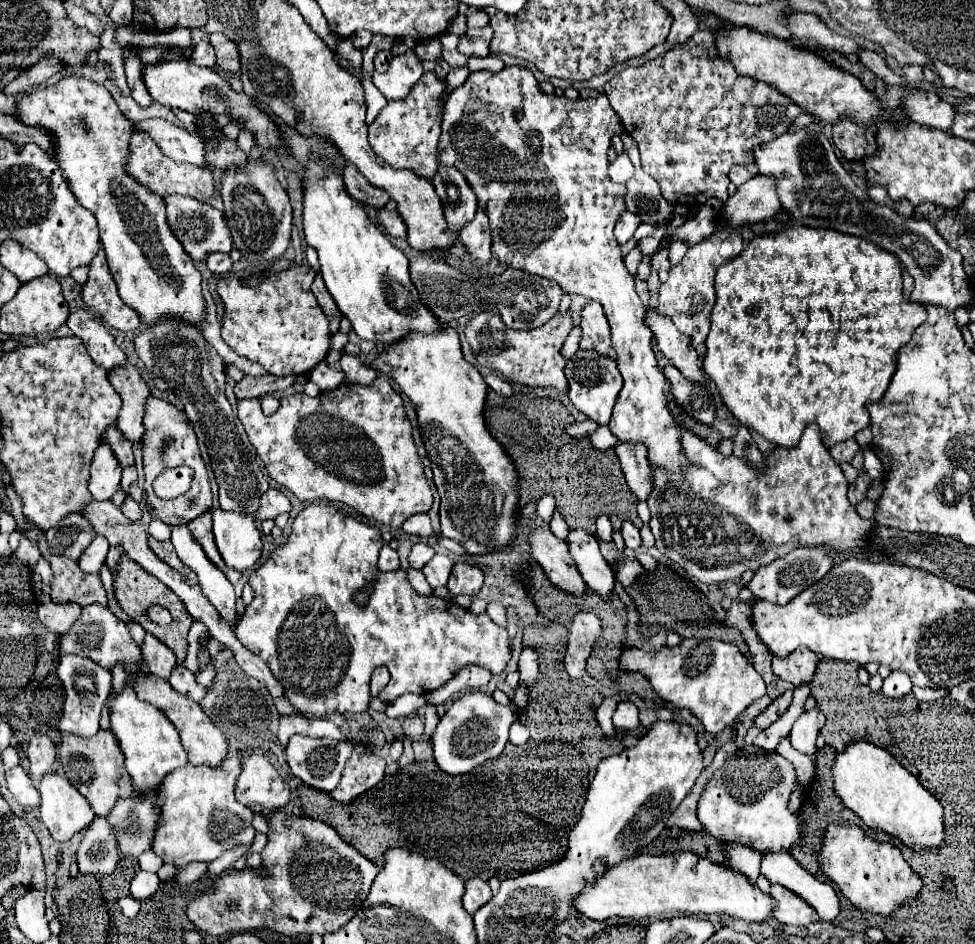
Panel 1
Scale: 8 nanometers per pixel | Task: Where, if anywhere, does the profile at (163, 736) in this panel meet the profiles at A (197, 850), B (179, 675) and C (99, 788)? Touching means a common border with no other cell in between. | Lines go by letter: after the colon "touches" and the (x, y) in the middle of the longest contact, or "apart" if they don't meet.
A: touches (169, 772)
B: apart
C: touches (124, 759)

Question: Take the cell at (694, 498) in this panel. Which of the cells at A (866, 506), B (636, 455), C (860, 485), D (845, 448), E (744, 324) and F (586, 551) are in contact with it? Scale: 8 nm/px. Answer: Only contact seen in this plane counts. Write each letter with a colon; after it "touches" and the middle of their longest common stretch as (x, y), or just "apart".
A: touches (861, 516)
B: touches (652, 482)
C: touches (847, 497)
D: touches (832, 457)
E: touches (801, 436)
F: apart

